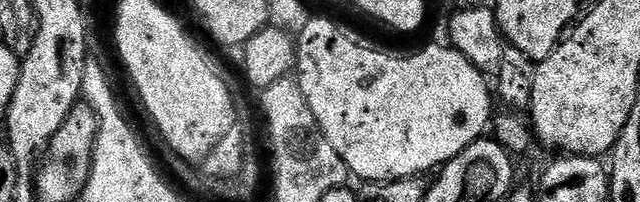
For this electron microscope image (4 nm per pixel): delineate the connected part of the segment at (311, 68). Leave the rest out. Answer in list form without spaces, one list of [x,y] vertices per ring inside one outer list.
[[[313,18],[296,36],[295,46],[295,78],[319,129],[350,172],[365,183],[392,183],[395,179],[424,176],[424,171],[432,172],[449,163],[476,139],[482,138],[488,127],[490,130],[495,115],[490,80],[452,46],[425,47],[406,59],[389,59],[385,51],[360,47],[355,40],[348,39],[344,29],[336,27],[331,20]]]

